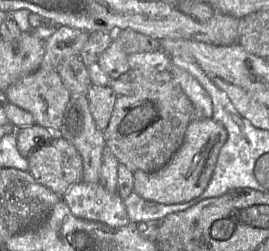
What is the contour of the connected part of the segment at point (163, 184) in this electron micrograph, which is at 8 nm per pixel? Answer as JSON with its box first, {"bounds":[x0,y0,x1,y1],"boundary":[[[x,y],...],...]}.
{"bounds":[134,118,227,205],"boundary":[[[212,118],[193,120],[185,133],[183,143],[172,159],[160,170],[148,173],[134,172],[134,191],[141,198],[165,205],[188,202],[207,188],[219,152],[227,141],[226,129]]]}

